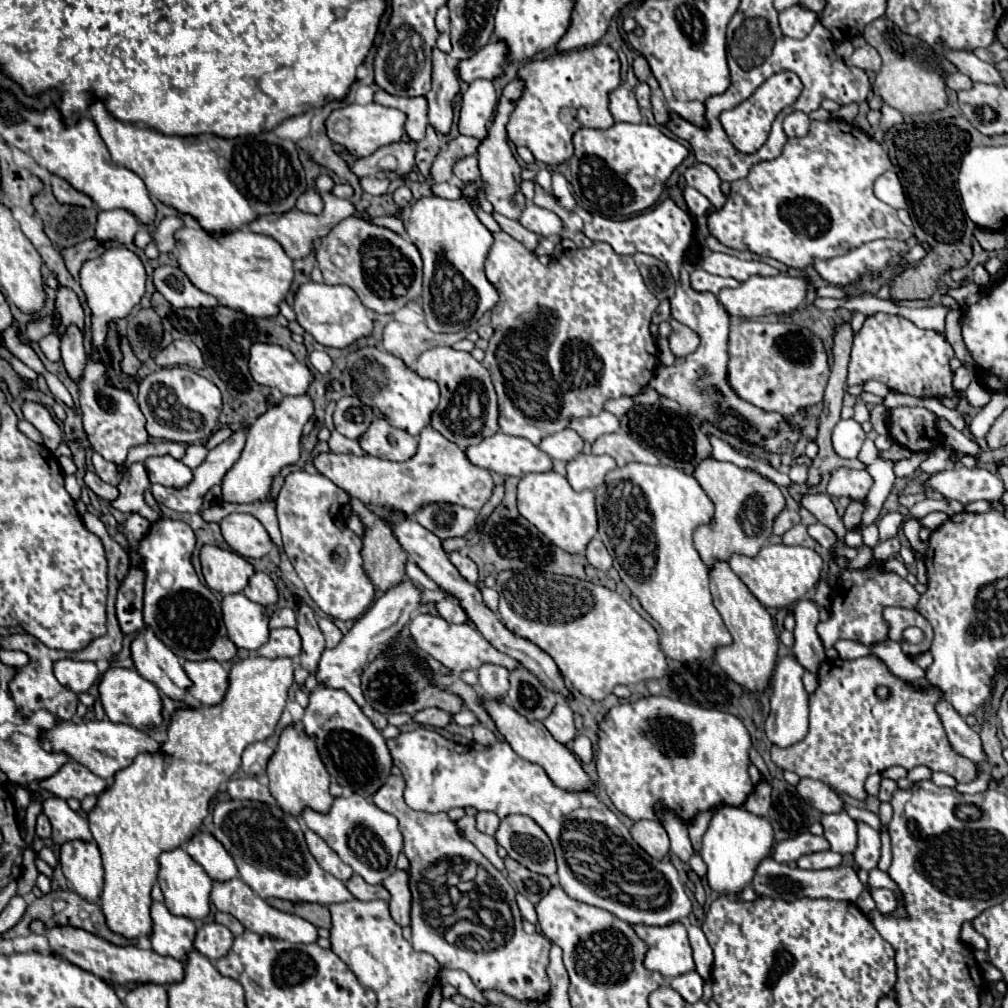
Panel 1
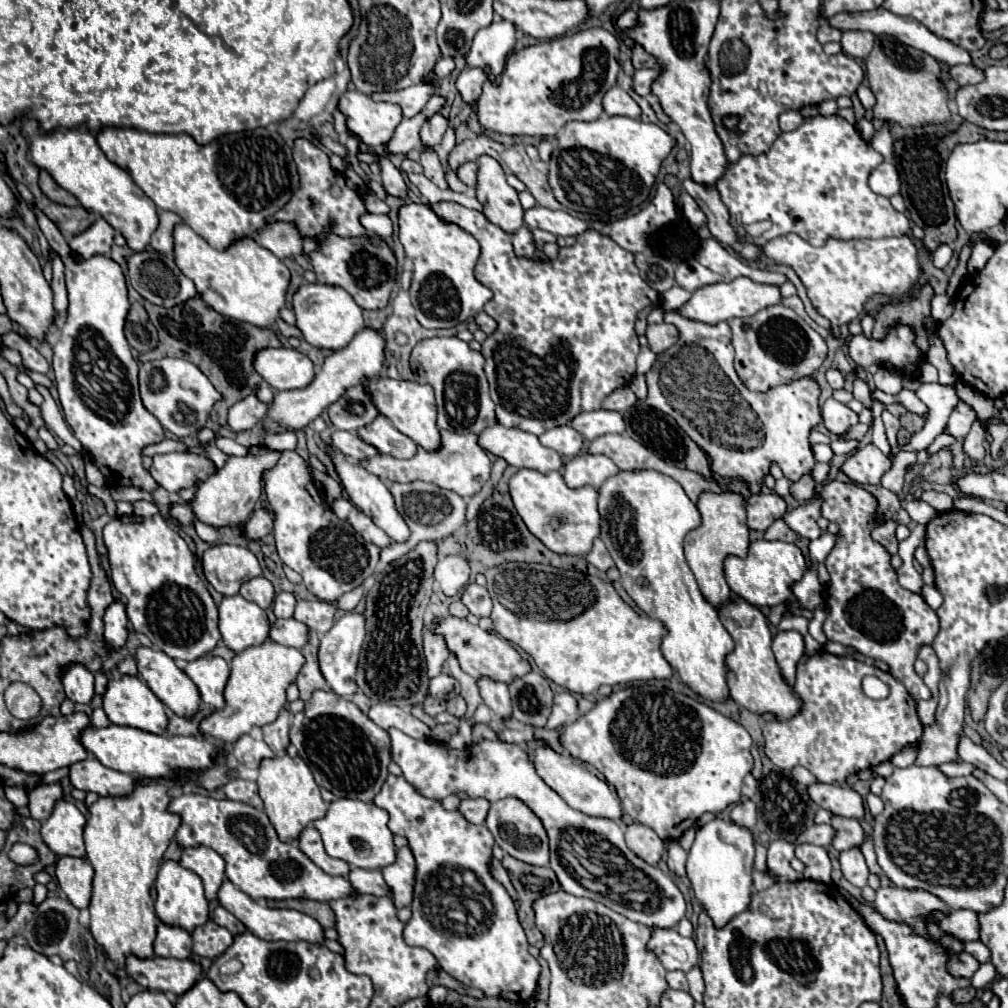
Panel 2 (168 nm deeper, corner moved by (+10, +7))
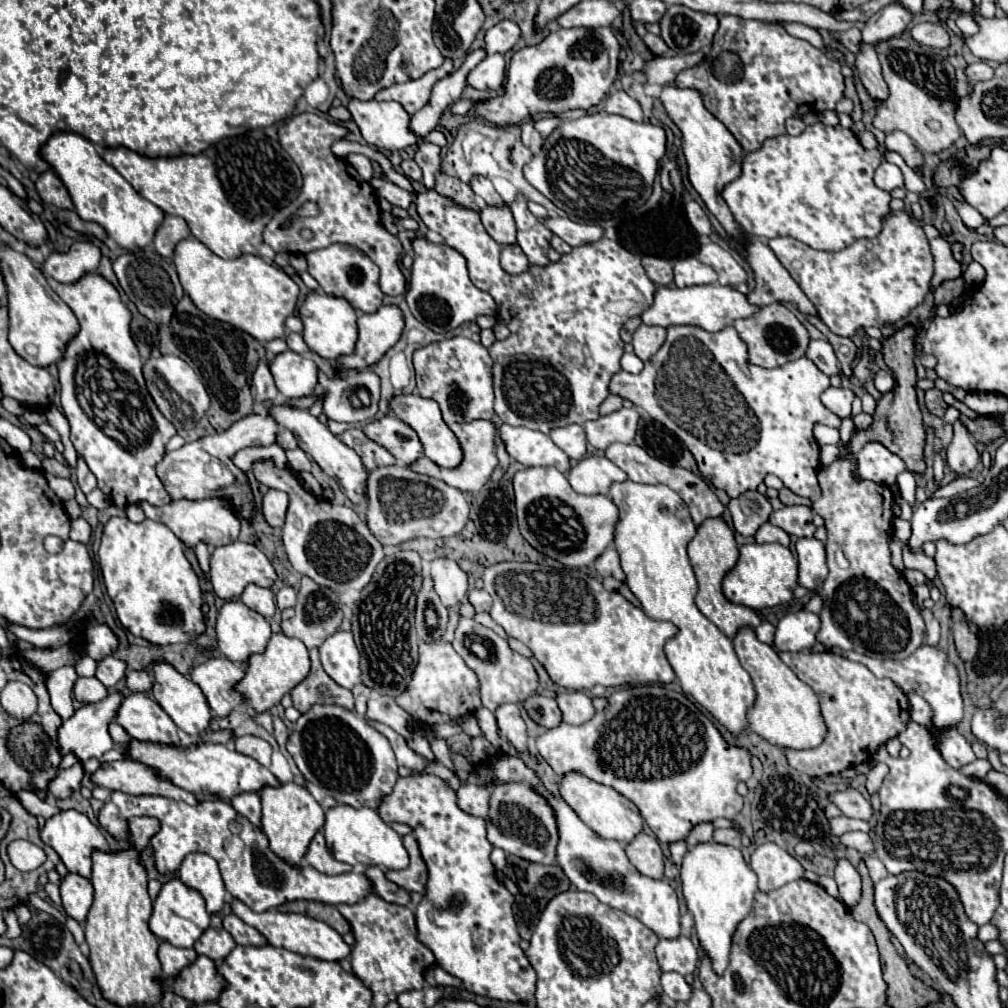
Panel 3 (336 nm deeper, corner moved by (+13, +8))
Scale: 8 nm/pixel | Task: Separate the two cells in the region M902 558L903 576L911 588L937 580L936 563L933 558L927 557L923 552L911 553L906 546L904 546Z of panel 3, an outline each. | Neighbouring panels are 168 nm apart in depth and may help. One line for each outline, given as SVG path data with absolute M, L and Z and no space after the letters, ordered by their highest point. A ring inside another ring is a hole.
M904 546L902 558L905 570L920 571L930 582L937 580L936 563L933 558L927 557L923 552L911 553L906 546Z
M904 569L903 576L905 577L905 581L907 581L911 588L922 585L929 584L930 581L925 575L923 575L920 571Z

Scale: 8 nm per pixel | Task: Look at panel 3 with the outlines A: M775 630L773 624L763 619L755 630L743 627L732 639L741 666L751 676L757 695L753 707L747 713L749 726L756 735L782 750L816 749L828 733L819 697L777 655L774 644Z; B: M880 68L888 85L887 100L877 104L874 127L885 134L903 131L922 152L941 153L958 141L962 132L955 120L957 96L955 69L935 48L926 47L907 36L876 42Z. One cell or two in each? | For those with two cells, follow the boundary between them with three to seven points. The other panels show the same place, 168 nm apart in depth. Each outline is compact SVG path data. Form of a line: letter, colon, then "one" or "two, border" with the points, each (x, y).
A: two, border (755, 630), (755, 635), (774, 649)
B: one

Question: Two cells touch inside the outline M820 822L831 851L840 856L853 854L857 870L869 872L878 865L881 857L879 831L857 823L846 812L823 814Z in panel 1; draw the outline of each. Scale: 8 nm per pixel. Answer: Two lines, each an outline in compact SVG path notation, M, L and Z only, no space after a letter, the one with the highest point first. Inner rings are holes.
M846 812L840 814L823 814L820 820L823 835L830 843L830 850L840 856L854 854L858 845L859 825Z
M857 823L857 825L859 825L859 838L853 854L854 863L857 870L869 872L878 865L881 857L879 831L871 829L864 823Z

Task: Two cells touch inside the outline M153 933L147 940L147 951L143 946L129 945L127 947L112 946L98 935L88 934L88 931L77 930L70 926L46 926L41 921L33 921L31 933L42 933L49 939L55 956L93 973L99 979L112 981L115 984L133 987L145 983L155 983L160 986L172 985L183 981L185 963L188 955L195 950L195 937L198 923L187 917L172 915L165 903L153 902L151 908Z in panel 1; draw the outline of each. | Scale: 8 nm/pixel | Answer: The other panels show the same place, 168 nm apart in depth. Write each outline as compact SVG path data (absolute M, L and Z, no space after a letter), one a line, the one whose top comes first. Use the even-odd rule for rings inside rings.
M153 902L151 908L153 933L147 940L157 955L172 957L183 963L195 950L198 923L187 917L172 915L165 903Z
M33 921L30 925L31 933L42 933L49 939L50 946L55 951L55 956L93 973L99 979L112 981L115 984L133 987L145 983L155 983L160 986L172 985L183 981L185 963L172 957L157 955L150 947L147 951L143 946L129 945L127 947L112 946L98 935L88 934L88 931L77 930L70 926L46 926L41 921Z

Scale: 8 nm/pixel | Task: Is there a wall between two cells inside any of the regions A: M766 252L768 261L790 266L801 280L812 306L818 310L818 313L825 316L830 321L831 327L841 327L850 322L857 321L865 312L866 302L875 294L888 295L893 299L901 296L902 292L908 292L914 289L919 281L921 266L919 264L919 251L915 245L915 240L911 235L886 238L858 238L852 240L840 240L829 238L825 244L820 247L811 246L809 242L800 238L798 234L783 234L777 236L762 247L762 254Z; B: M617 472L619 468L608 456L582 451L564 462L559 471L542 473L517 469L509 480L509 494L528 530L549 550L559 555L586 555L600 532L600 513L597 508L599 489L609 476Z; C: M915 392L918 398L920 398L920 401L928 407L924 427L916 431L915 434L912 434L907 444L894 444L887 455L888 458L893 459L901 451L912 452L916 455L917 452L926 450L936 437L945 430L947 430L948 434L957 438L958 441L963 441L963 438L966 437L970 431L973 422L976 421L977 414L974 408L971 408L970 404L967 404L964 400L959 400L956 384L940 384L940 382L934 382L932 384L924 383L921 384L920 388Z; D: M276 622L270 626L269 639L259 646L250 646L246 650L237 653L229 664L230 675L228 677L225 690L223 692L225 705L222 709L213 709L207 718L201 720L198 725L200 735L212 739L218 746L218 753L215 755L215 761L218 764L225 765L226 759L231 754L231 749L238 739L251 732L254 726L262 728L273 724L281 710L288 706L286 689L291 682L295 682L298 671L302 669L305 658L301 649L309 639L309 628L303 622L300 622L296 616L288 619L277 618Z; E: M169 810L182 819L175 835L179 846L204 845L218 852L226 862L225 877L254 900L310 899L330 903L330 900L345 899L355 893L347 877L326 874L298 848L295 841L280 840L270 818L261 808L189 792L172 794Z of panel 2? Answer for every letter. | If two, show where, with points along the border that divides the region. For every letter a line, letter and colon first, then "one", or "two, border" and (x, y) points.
A: one
B: two, border (562, 470), (563, 480), (570, 487), (574, 488), (587, 484), (598, 491)
C: two, border (959, 400), (948, 417), (946, 429)
D: two, border (268, 639), (288, 647), (296, 647), (300, 650)
E: one

